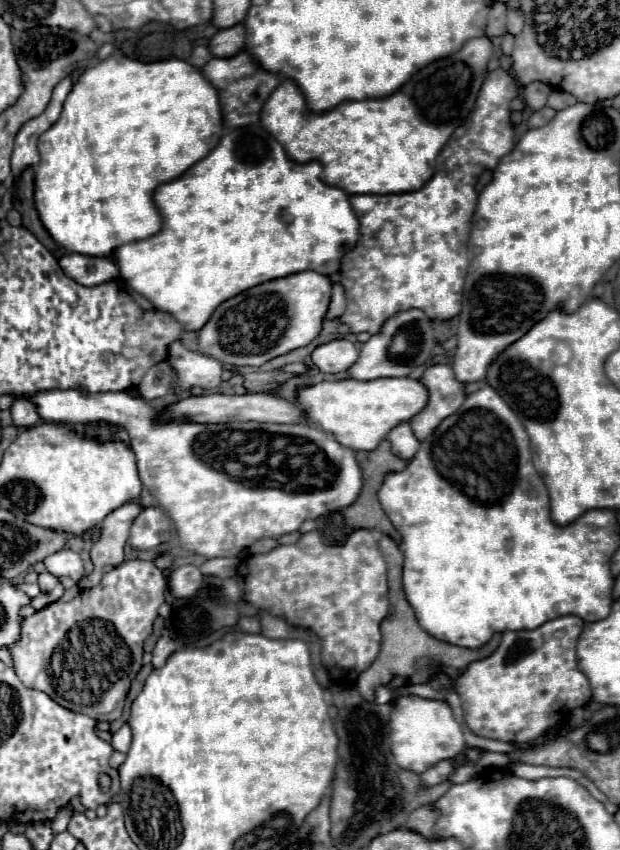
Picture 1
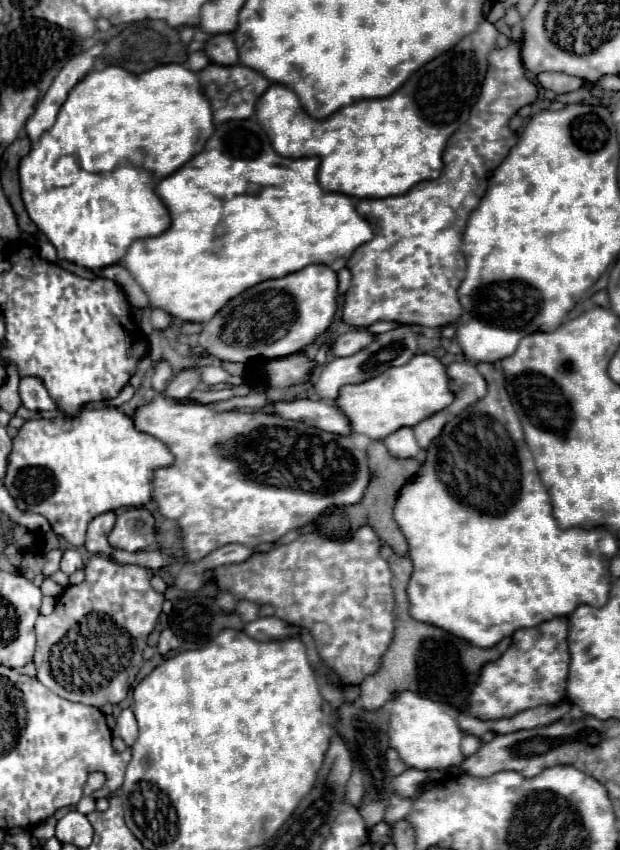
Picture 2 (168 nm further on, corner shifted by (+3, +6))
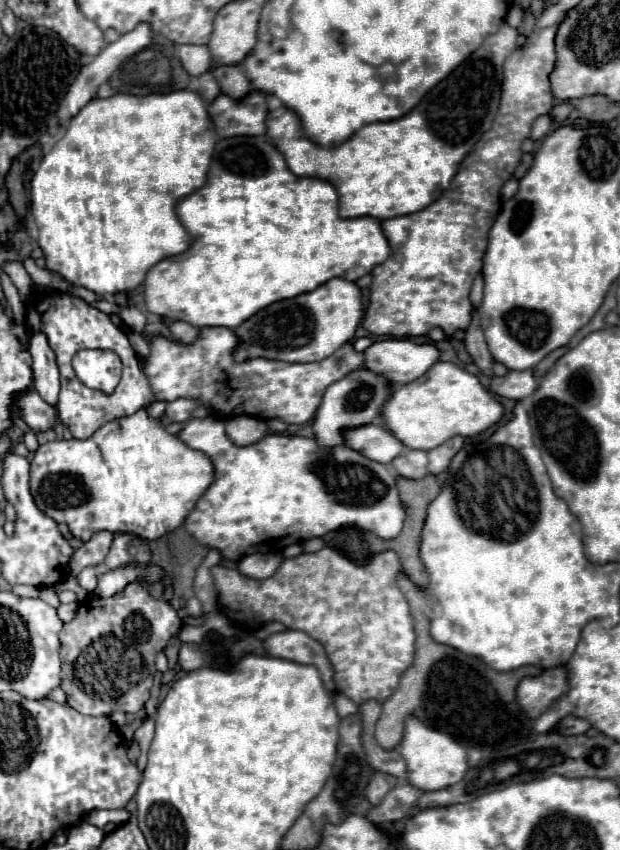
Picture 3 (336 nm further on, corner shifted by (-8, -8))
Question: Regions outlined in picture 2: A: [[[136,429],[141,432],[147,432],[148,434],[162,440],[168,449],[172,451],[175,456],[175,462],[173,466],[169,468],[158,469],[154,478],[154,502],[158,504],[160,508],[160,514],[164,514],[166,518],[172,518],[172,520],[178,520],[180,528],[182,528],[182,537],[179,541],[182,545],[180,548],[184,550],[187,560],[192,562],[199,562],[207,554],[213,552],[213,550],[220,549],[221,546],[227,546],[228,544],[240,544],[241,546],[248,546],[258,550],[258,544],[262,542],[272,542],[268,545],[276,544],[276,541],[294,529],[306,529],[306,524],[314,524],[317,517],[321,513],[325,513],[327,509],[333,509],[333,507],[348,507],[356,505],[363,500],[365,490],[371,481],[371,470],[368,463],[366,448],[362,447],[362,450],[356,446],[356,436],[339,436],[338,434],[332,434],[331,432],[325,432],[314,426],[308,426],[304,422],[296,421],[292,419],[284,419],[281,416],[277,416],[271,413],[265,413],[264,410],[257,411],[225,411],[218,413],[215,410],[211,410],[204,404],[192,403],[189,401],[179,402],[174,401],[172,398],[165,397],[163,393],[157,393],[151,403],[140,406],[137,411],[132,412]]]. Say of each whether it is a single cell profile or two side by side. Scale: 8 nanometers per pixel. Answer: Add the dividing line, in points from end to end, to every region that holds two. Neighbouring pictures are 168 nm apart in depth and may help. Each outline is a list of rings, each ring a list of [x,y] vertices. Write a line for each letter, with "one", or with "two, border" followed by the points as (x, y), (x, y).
A: one

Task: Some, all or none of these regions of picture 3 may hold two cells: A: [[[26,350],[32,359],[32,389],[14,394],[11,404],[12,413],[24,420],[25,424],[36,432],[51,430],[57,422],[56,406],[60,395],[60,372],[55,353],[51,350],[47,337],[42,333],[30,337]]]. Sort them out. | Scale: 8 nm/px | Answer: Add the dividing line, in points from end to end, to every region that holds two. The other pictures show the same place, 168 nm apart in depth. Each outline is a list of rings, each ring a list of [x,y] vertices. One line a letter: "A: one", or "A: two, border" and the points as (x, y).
A: two, border (31, 389), (43, 399), (55, 407)

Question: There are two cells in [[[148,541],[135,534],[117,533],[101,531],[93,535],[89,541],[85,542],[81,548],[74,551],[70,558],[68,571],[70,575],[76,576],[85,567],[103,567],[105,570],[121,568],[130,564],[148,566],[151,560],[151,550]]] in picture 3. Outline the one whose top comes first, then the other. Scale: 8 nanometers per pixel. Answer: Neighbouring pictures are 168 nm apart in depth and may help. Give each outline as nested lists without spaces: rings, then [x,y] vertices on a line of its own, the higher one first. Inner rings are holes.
[[[101,531],[93,535],[81,548],[74,551],[68,566],[69,574],[76,576],[85,567],[103,567],[113,539],[111,532]]]
[[[117,533],[111,543],[111,549],[104,560],[105,570],[121,568],[130,564],[148,566],[151,550],[148,541],[135,534]]]

